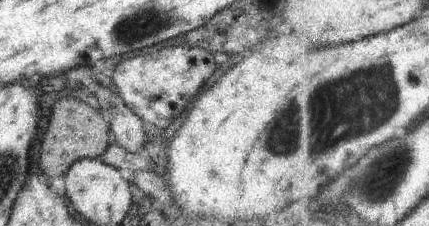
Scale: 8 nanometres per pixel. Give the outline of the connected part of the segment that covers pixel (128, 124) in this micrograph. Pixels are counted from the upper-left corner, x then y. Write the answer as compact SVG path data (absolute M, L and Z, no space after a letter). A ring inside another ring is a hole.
M119 100L106 113L110 130L115 135L117 144L133 154L144 153L146 133L143 129L143 120L137 117L127 106Z

